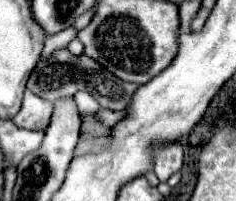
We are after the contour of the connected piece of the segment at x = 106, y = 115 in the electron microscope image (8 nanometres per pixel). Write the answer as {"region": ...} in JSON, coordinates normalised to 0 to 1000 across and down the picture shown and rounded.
{"region":[[[538,542],[517,552],[441,547],[411,567],[419,597],[449,627],[479,632],[500,612],[538,562]]]}

